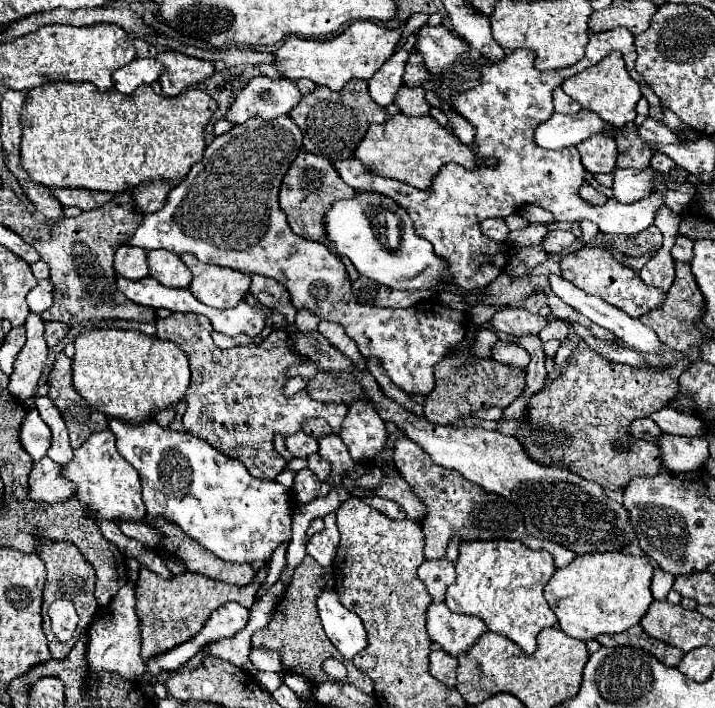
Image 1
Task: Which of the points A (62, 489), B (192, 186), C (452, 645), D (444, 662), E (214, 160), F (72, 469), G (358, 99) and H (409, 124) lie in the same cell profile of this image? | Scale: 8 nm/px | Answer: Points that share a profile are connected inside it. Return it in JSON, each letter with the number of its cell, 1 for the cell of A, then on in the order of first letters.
{"A":1,"B":2,"C":3,"D":4,"E":2,"F":5,"G":6,"H":7}

